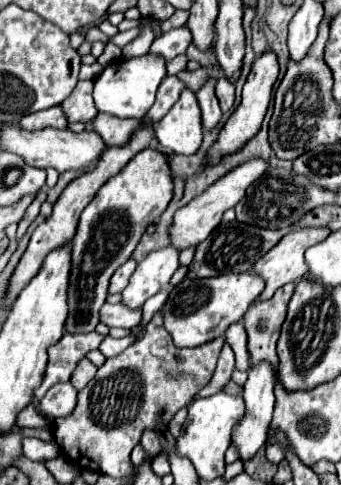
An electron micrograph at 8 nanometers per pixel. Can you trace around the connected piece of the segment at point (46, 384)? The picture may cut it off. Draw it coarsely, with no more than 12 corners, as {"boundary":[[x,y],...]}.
{"boundary":[[66,332],[48,348],[40,400],[48,388],[68,382],[76,362],[96,350],[104,336]]}

